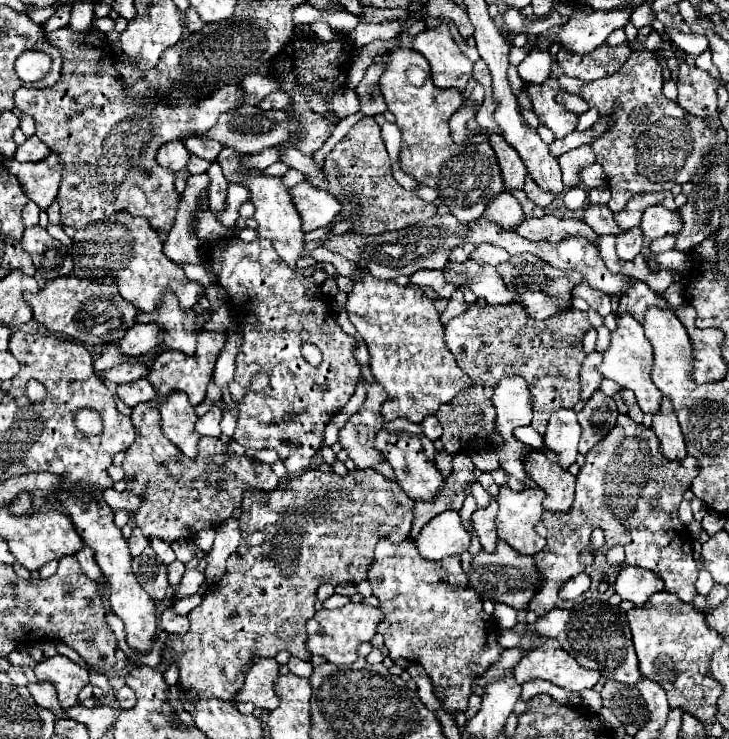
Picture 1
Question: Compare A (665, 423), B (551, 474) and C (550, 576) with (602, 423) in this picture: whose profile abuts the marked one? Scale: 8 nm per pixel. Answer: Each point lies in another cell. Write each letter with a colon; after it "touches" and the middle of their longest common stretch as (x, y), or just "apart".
A: apart
B: apart
C: touches (604, 436)

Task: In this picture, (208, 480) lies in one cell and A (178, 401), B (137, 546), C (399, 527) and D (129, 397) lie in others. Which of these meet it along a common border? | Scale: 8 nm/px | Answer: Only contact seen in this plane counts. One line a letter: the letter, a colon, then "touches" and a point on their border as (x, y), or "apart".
A: touches (171, 440)
B: touches (141, 530)
C: touches (255, 488)
D: touches (143, 401)

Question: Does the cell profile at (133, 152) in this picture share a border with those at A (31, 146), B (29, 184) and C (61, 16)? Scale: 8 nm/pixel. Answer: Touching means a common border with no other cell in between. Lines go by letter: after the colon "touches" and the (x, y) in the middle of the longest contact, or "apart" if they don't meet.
A: touches (43, 142)
B: touches (61, 171)
C: touches (55, 29)

